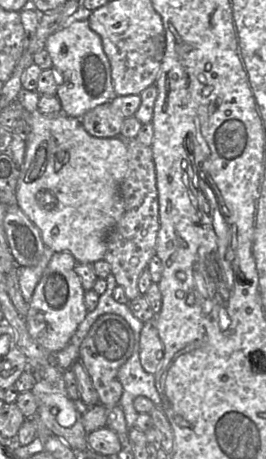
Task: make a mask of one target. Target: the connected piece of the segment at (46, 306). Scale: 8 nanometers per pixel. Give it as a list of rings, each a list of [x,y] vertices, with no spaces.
[[[68,252],[54,253],[29,302],[25,317],[28,333],[36,343],[51,353],[65,348],[88,313],[84,302],[85,290],[75,272],[77,264]]]

